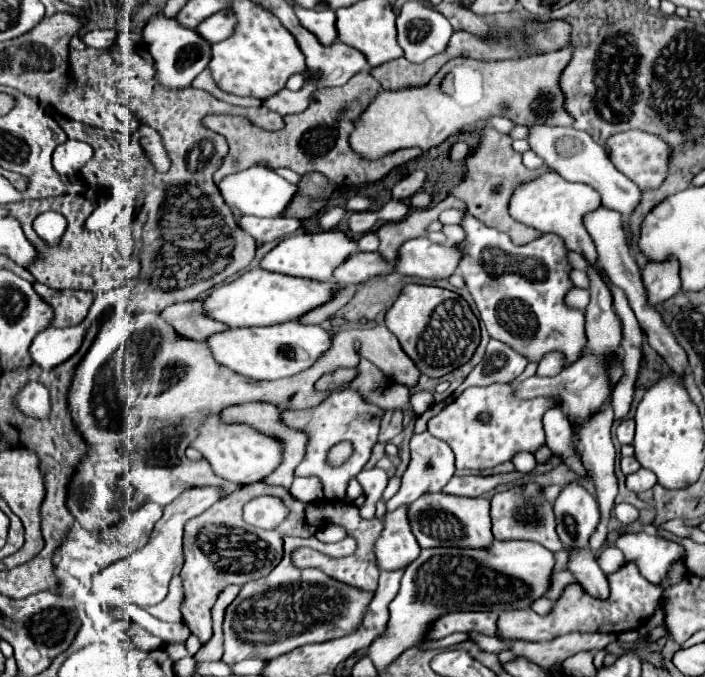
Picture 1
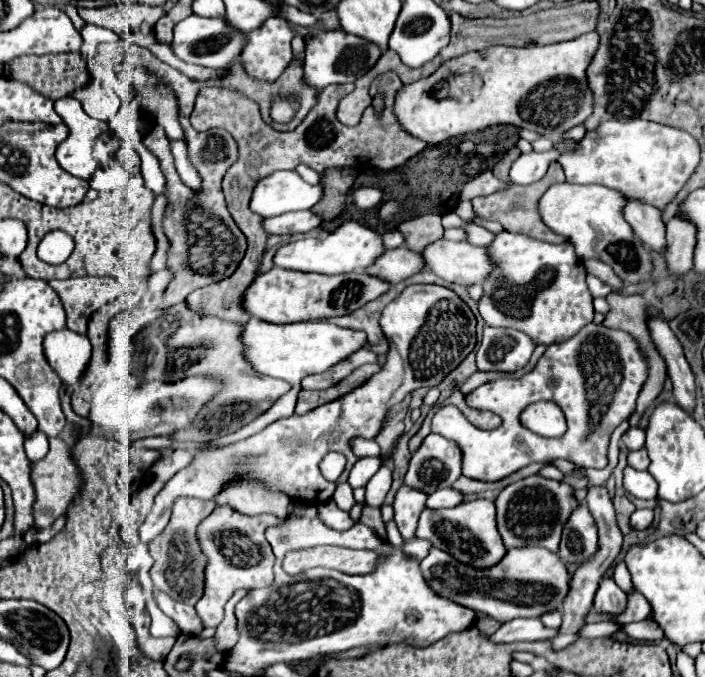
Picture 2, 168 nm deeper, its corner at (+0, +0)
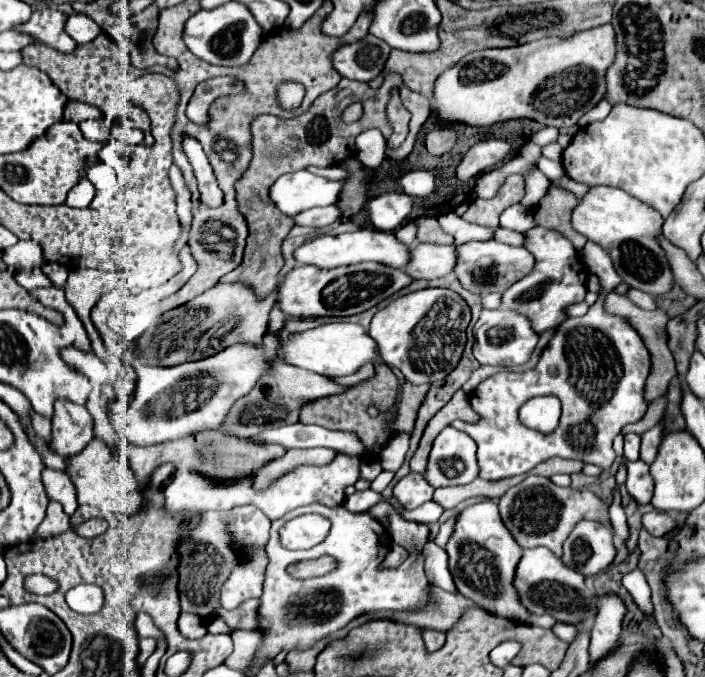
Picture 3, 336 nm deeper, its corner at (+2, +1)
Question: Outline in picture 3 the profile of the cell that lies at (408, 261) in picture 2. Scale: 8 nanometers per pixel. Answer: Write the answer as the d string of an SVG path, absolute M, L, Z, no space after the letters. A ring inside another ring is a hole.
M416 244L410 248L410 262L406 264L404 272L412 278L440 278L452 272L456 262L454 246L440 246L440 244Z

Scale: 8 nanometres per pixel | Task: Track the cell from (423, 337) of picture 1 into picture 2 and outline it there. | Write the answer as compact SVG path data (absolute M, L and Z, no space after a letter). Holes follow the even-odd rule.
M440 285L406 287L382 311L380 327L390 343L390 351L384 369L376 373L376 377L350 391L348 395L320 405L302 417L292 415L286 419L278 419L244 441L194 455L192 463L180 469L156 497L150 515L142 523L142 539L150 541L160 535L158 529L164 531L172 515L172 505L178 497L212 501L232 481L258 481L270 491L276 489L288 495L292 501L306 501L308 505L330 501L336 485L328 483L320 473L322 457L330 451L342 453L346 457L346 469L340 475L340 481L346 481L352 465L358 461L358 457L350 449L350 439L374 439L382 427L386 413L394 405L398 405L414 389L438 385L450 371L460 365L460 361L464 361L464 357L476 345L474 313L452 289Z

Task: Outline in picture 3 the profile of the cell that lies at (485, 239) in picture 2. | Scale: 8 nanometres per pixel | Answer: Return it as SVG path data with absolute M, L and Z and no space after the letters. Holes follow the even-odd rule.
M506 228L494 230L494 240L510 244L510 246L522 246L522 234L518 234L514 230L506 230Z

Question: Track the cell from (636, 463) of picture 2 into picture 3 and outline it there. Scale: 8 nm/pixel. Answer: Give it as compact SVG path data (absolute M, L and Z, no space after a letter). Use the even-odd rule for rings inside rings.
M662 424L650 428L648 432L642 434L642 450L640 450L640 460L646 464L652 464L656 450L660 446L660 438L662 438Z

